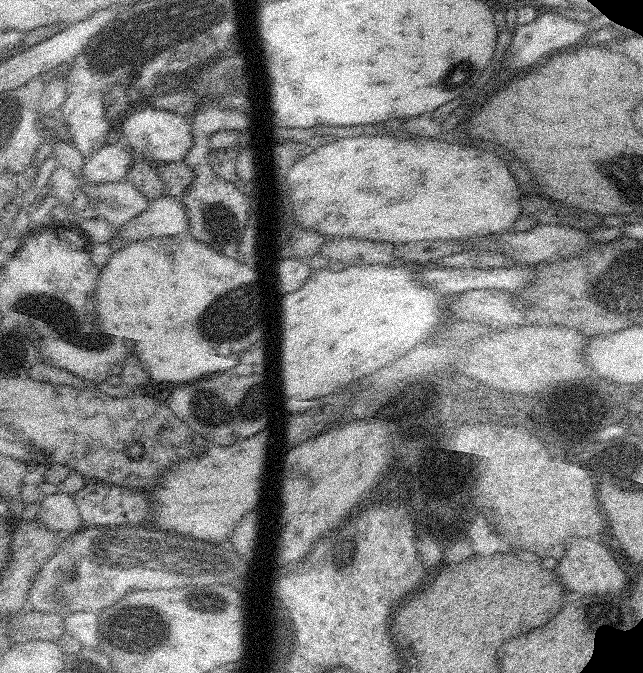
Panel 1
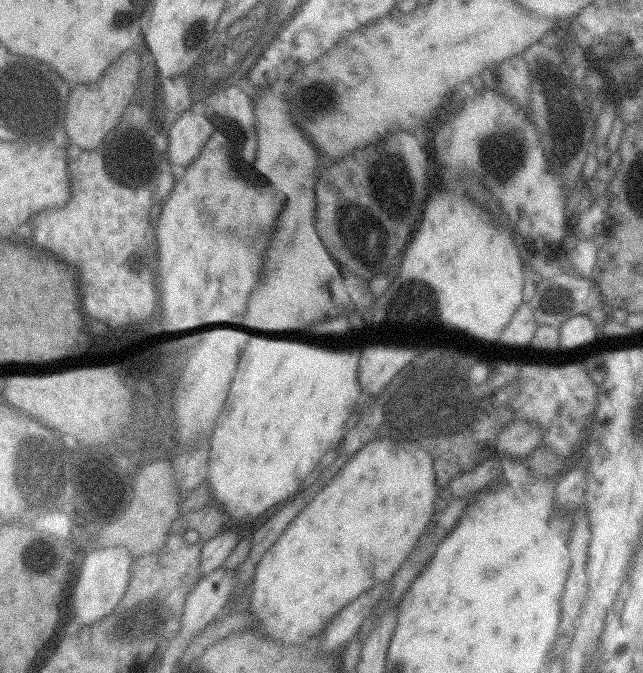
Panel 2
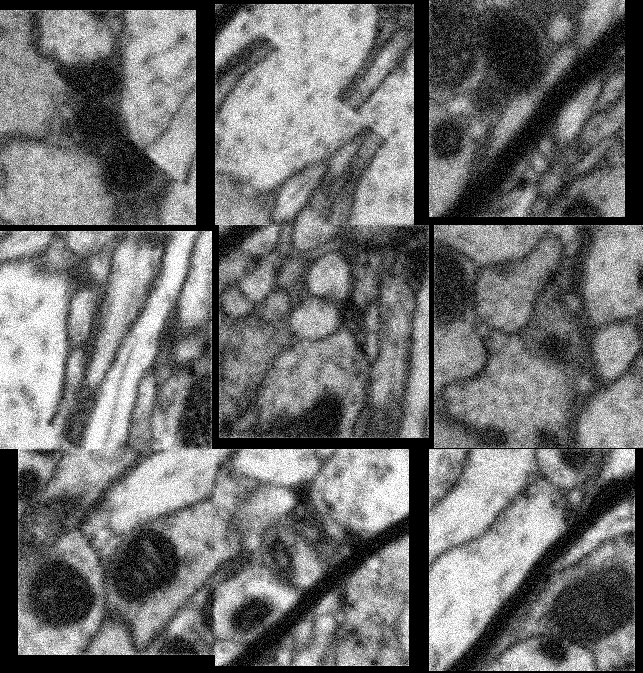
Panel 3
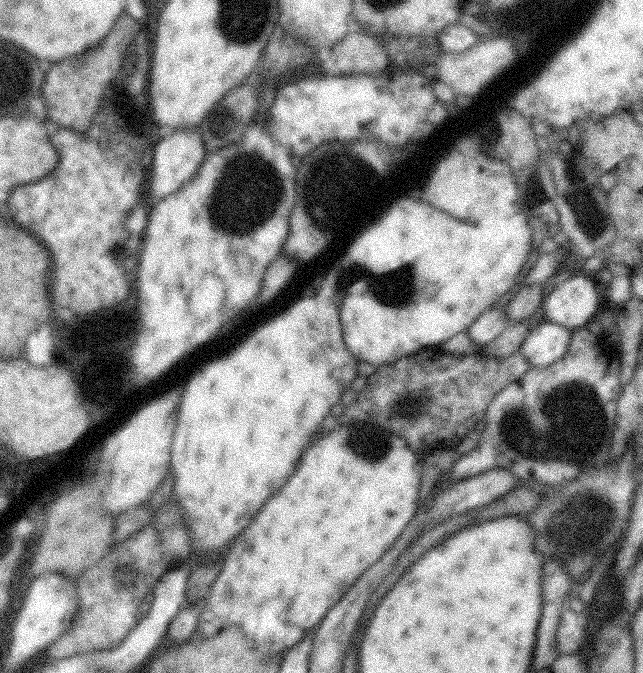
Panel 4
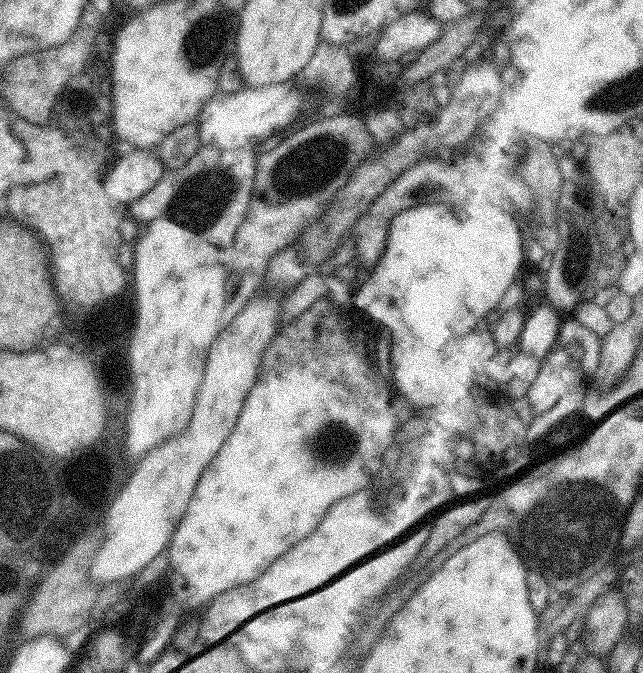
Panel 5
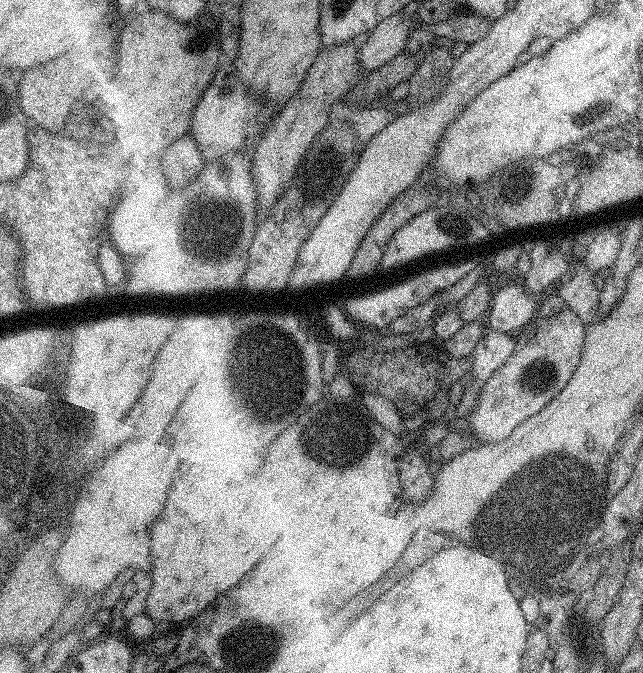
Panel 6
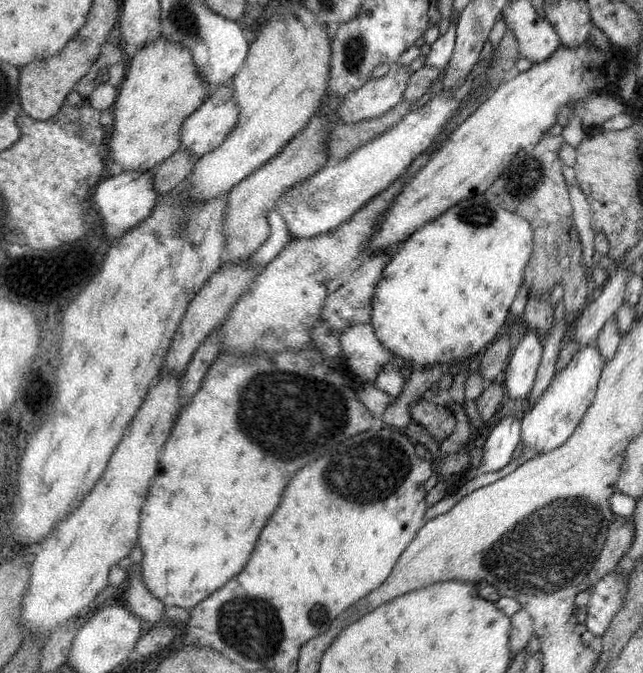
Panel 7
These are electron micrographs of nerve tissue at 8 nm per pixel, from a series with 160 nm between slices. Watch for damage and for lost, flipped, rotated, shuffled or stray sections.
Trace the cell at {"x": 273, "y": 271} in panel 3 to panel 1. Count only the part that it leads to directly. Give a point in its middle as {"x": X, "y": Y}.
{"x": 165, "y": 215}

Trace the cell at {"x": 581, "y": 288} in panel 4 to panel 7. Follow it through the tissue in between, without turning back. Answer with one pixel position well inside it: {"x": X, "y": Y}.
{"x": 523, "y": 371}

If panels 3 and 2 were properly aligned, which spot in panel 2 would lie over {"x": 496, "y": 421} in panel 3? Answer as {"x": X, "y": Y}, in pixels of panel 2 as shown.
{"x": 73, "y": 245}

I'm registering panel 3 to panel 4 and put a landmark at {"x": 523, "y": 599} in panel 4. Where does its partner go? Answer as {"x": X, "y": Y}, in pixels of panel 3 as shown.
{"x": 40, "y": 375}

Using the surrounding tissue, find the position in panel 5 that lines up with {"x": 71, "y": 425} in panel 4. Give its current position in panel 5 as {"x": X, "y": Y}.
{"x": 100, "y": 425}

